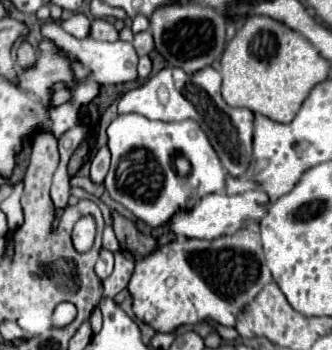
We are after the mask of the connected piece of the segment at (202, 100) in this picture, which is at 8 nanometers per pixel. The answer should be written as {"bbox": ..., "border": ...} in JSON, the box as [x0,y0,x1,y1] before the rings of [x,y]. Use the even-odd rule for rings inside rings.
{"bbox":[118,67,254,177],"border":[[[164,67],[144,85],[124,93],[122,99],[118,101],[118,113],[140,113],[148,119],[158,119],[158,121],[184,121],[184,119],[198,121],[200,127],[206,131],[210,143],[216,147],[216,153],[220,161],[224,163],[224,167],[228,169],[228,173],[238,177],[246,171],[252,159],[254,115],[248,109],[236,109],[226,105],[220,95],[220,83],[222,83],[222,77],[212,67],[204,67],[196,73],[186,73],[180,67]],[[186,85],[196,85],[194,95],[190,97],[184,95]]]}

